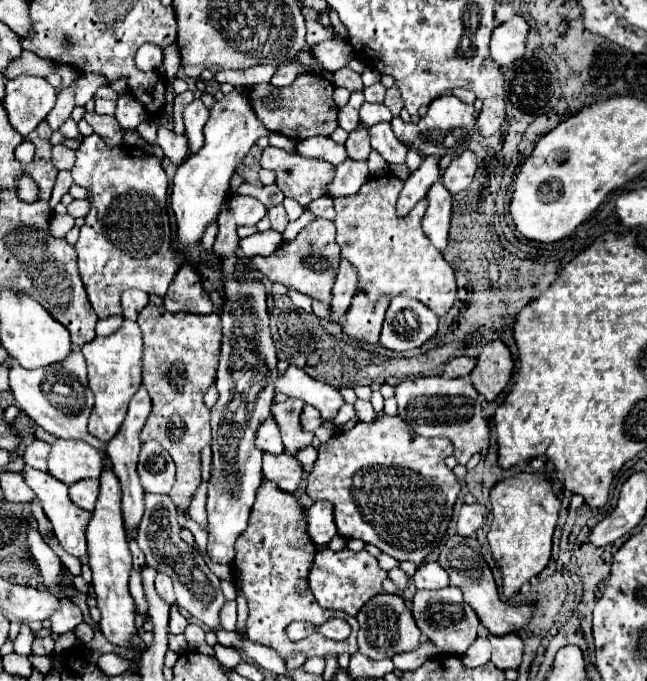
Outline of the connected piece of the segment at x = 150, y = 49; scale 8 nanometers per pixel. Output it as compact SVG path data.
M143 44L139 50L137 50L137 56L135 56L135 62L137 62L137 68L141 70L157 70L163 62L163 50L155 44Z

